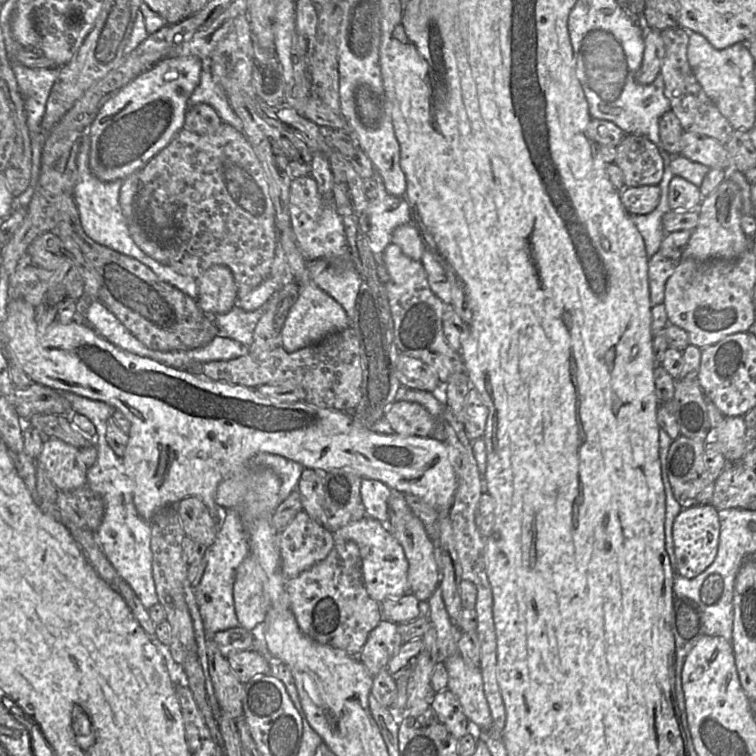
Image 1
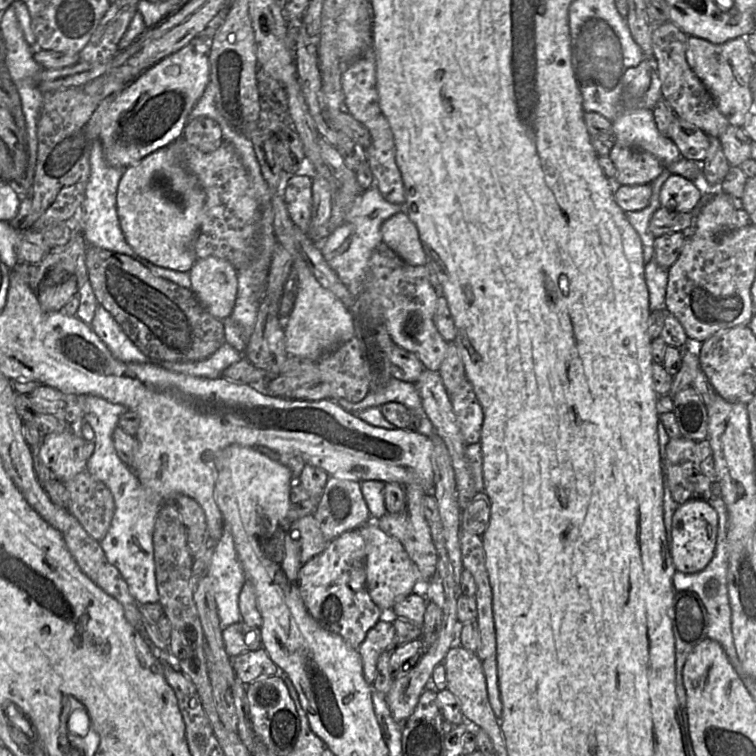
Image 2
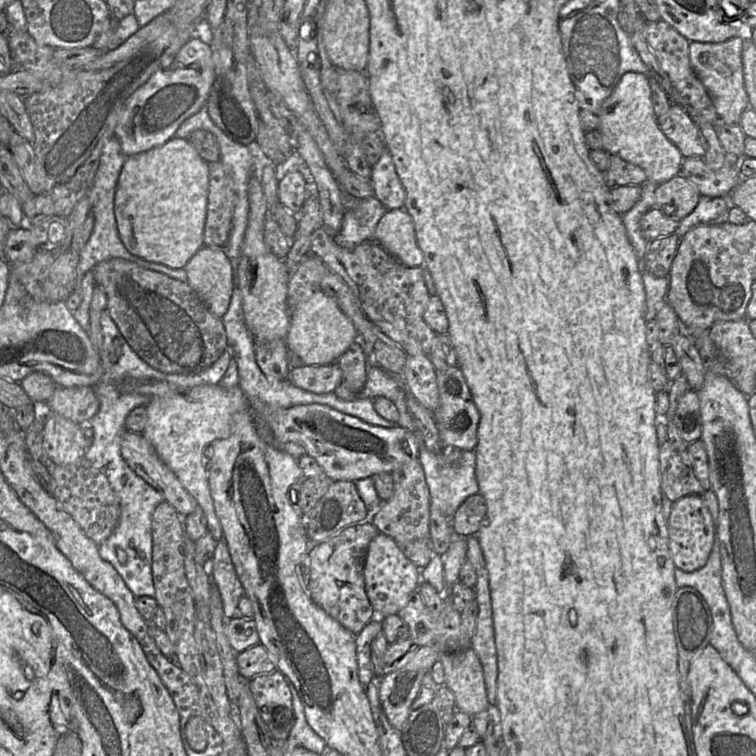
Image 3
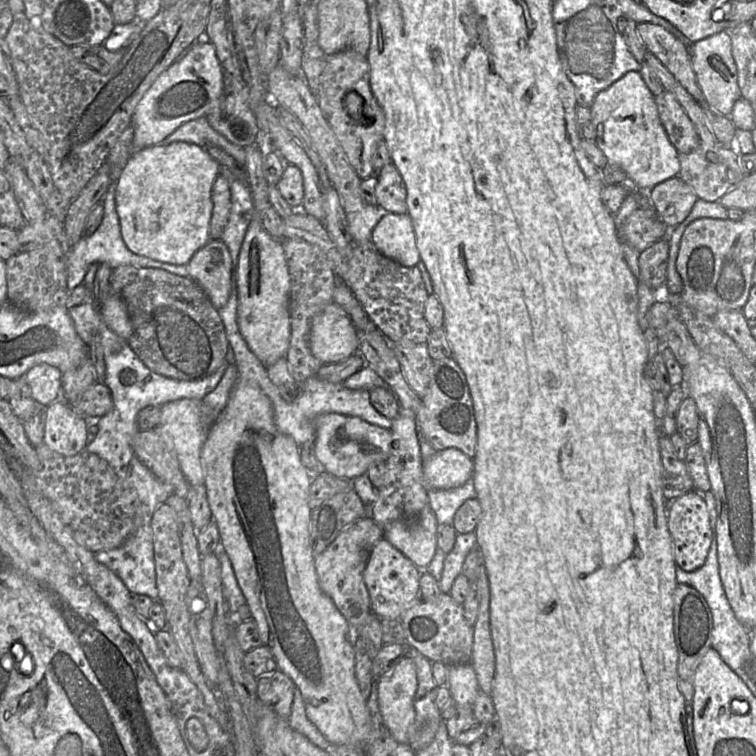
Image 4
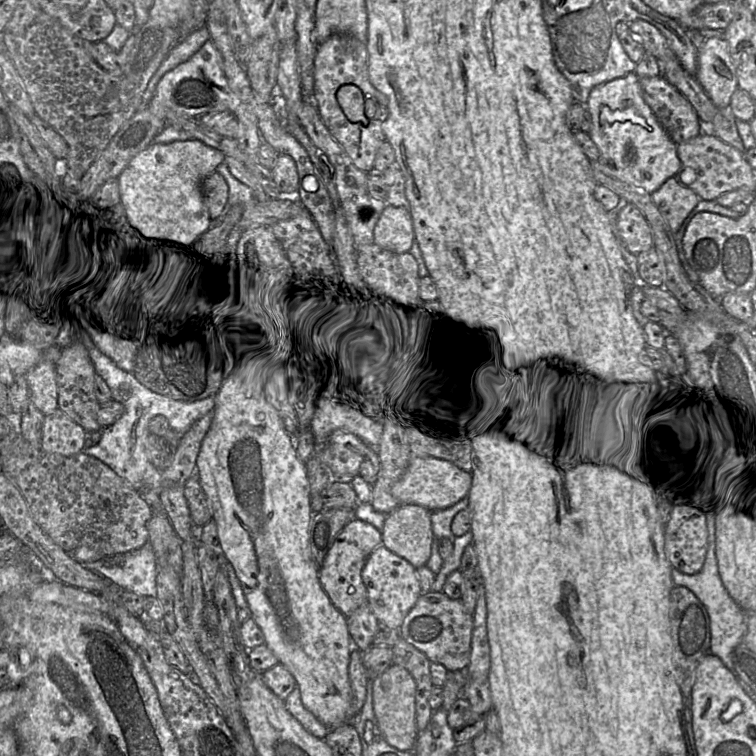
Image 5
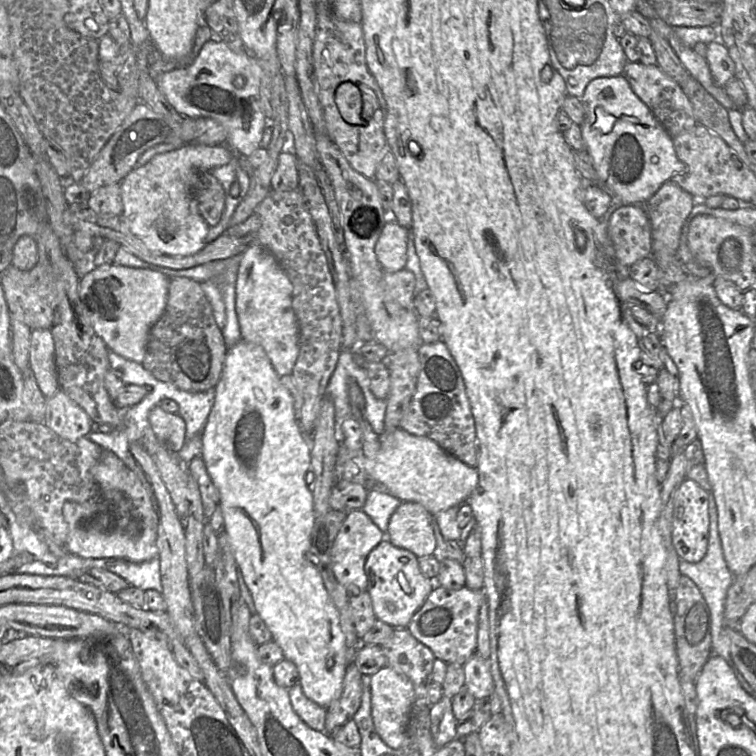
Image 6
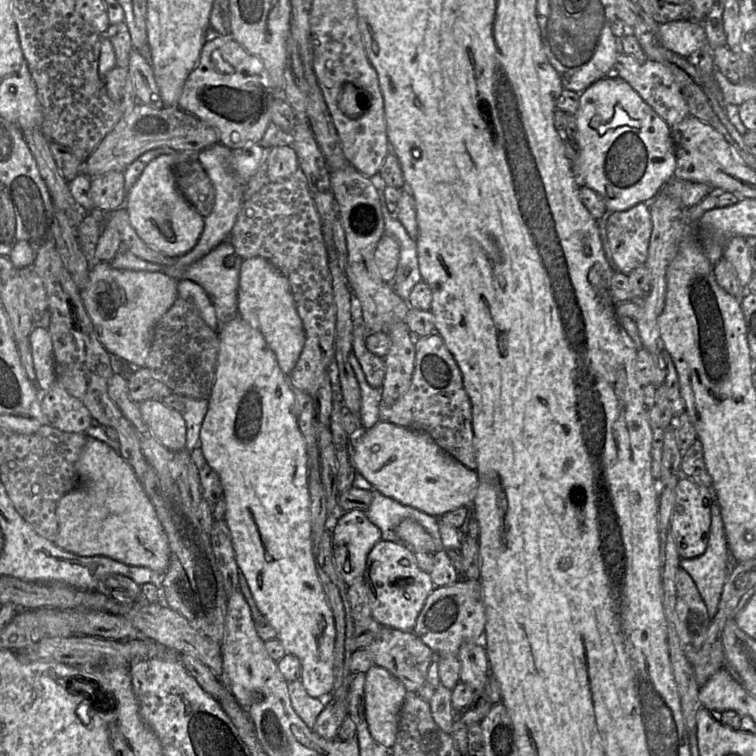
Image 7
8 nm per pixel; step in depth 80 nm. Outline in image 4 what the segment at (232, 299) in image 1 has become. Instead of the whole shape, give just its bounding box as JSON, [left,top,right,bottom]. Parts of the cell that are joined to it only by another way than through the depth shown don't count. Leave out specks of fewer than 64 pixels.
[187,239,232,310]

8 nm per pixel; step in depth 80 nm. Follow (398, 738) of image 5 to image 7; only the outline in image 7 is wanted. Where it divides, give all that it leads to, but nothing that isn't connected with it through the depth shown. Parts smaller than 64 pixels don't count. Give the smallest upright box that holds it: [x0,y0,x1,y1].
[366,665,407,748]

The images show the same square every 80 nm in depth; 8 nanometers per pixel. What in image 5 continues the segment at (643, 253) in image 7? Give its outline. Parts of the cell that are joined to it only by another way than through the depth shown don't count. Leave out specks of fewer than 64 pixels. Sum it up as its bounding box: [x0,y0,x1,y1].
[616,203,654,255]

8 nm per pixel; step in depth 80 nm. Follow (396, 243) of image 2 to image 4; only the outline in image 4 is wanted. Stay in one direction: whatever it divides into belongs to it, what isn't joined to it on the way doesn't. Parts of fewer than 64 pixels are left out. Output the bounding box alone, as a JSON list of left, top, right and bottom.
[372,213,421,267]

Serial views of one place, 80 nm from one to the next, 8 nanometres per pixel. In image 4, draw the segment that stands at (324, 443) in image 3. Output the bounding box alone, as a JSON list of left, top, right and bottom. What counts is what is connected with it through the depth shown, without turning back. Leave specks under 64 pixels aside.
[313,413,391,481]

